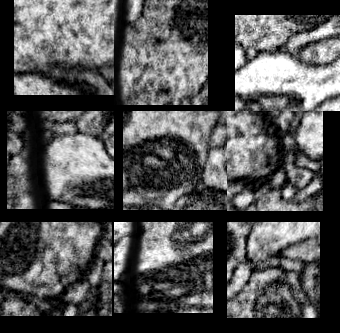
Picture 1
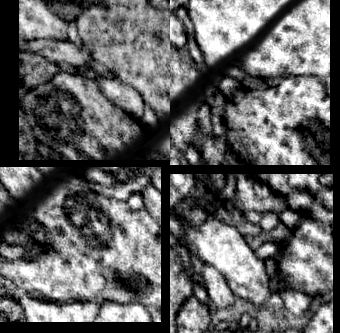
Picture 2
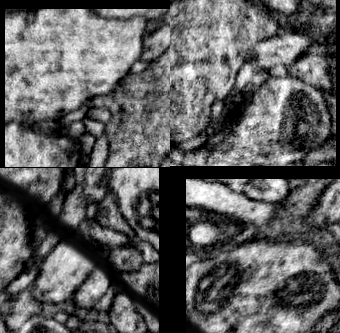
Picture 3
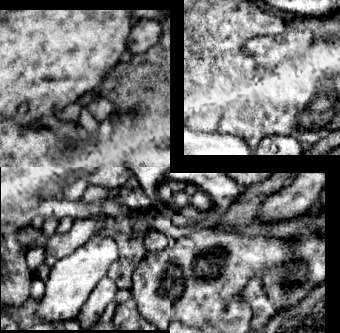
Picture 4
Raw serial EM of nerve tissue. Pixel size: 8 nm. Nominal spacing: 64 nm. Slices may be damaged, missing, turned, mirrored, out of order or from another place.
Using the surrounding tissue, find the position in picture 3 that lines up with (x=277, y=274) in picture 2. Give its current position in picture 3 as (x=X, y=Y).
(x=41, y=260)

